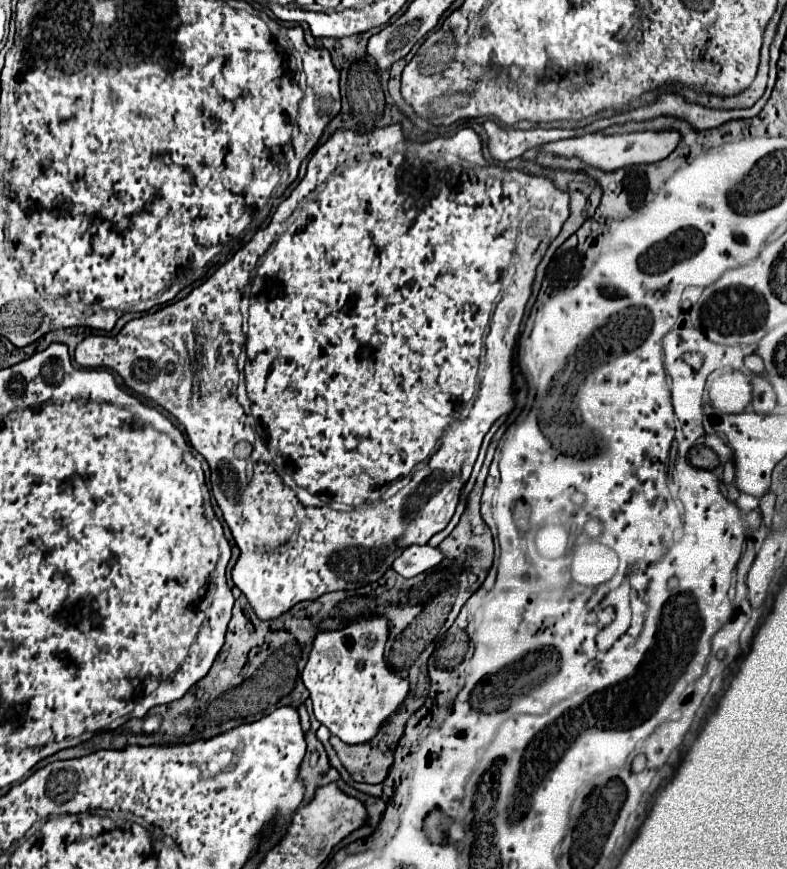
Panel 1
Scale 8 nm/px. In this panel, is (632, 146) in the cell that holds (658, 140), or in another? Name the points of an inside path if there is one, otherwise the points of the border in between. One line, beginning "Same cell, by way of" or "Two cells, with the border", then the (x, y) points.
Same cell, by way of (646, 153)

